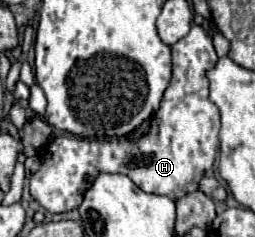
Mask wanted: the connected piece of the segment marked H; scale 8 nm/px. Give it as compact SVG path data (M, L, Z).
M191 25L191 31L173 47L173 77L163 95L161 109L137 141L127 139L81 139L73 135L55 137L41 153L43 165L31 177L31 195L51 213L77 209L87 187L85 175L125 173L147 193L165 195L173 201L199 189L199 181L213 167L219 149L219 113L209 101L207 71L217 63L211 35L203 25Z

